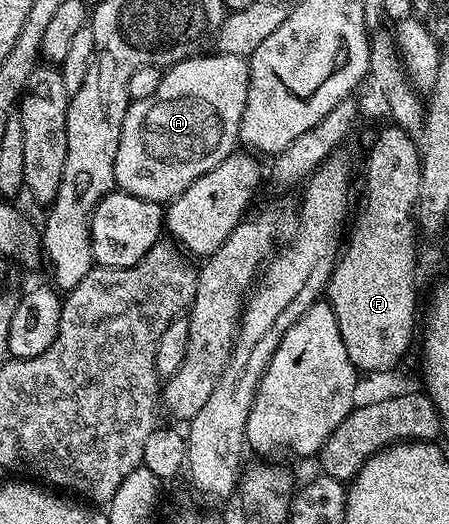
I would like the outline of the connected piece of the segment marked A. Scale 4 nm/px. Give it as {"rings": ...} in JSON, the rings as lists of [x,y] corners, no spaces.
{"rings":[[[217,51],[211,53],[211,57],[195,55],[193,57],[185,57],[183,61],[177,61],[176,64],[169,66],[169,68],[163,72],[157,97],[149,97],[148,99],[130,102],[124,115],[124,127],[120,131],[120,147],[116,151],[116,163],[114,164],[114,184],[121,192],[131,193],[140,199],[169,203],[173,201],[175,197],[180,196],[196,179],[200,179],[205,173],[212,171],[212,167],[216,167],[222,160],[235,152],[236,146],[239,144],[238,124],[240,123],[242,112],[246,106],[246,92],[250,86],[250,67],[247,58]]]}

